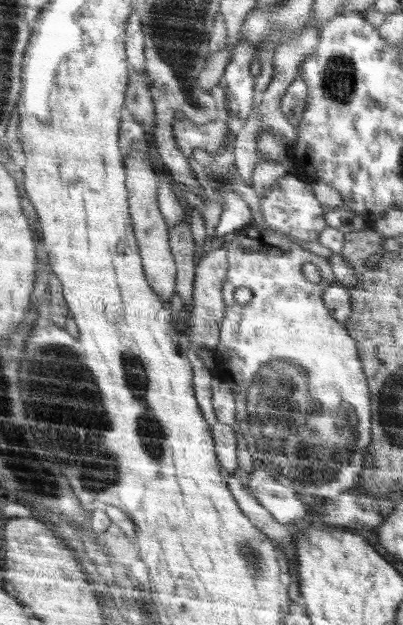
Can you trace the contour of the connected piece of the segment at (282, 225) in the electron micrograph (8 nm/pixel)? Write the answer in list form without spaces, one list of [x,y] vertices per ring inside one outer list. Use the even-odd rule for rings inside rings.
[[[295,173],[277,178],[271,190],[261,196],[260,207],[266,230],[252,222],[251,227],[235,231],[235,239],[229,241],[221,254],[229,270],[222,286],[226,319],[215,348],[221,358],[217,359],[216,376],[229,384],[237,398],[235,428],[243,435],[257,467],[265,468],[296,493],[321,500],[335,499],[358,483],[371,443],[372,421],[370,386],[359,360],[357,342],[346,330],[345,323],[335,320],[322,301],[323,291],[338,281],[331,271],[331,263],[297,243],[319,240],[319,232],[331,225],[313,187]],[[305,263],[313,263],[321,271],[318,283],[309,282],[303,275]],[[237,287],[247,287],[253,292],[248,305],[239,306],[233,300]]]

